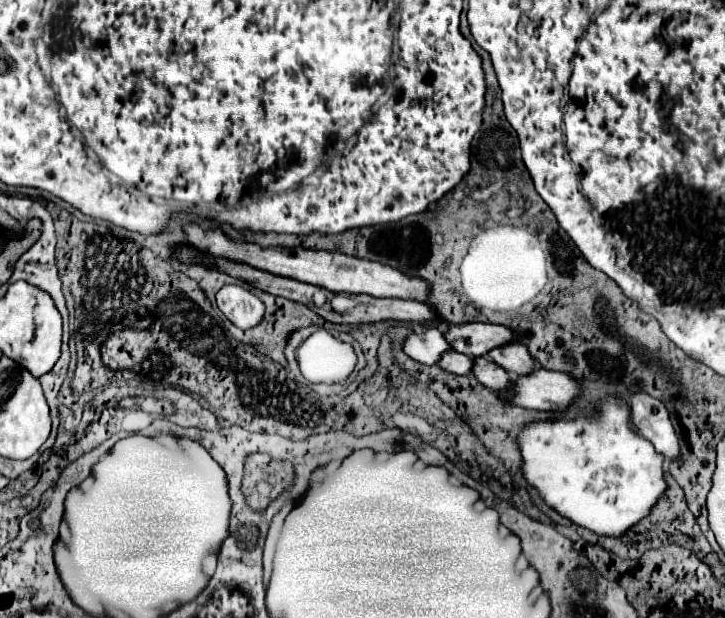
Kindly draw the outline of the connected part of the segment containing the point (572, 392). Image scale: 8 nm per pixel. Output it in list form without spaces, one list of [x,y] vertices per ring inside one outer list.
[[[538,369],[514,381],[510,403],[534,411],[564,413],[580,391],[582,387],[574,377],[558,371]]]

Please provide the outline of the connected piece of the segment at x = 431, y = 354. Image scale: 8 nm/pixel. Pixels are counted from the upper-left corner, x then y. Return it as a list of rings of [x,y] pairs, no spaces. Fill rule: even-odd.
[[[428,327],[424,333],[412,333],[404,343],[404,351],[424,365],[438,365],[438,359],[442,359],[442,355],[450,349],[452,347],[446,343],[440,327]]]

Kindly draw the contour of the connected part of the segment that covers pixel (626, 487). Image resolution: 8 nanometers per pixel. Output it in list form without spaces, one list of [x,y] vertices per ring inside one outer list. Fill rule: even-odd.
[[[604,399],[600,413],[582,415],[574,421],[530,423],[522,429],[518,445],[524,457],[524,477],[538,489],[540,497],[560,515],[600,535],[624,535],[632,525],[650,513],[652,505],[656,505],[656,499],[666,491],[666,461],[652,449],[648,439],[632,431],[630,409],[620,399]]]

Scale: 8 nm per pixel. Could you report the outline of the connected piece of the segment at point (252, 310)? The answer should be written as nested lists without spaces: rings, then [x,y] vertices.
[[[226,285],[216,293],[218,309],[240,329],[252,329],[264,319],[264,303],[240,285]]]

